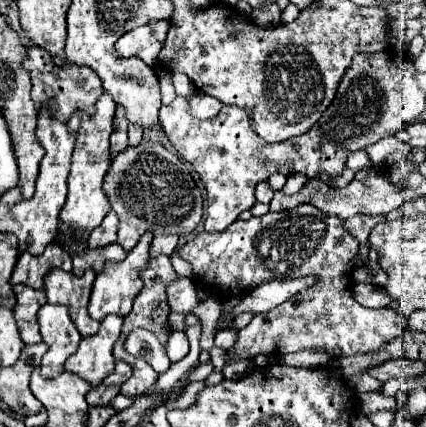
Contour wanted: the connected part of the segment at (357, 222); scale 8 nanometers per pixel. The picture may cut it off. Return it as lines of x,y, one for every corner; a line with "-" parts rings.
354,216
354,218
349,218
345,221
344,228
350,234
354,234
354,238
358,238
360,246
364,246
364,244
368,244
370,230
378,222
384,222
384,216

